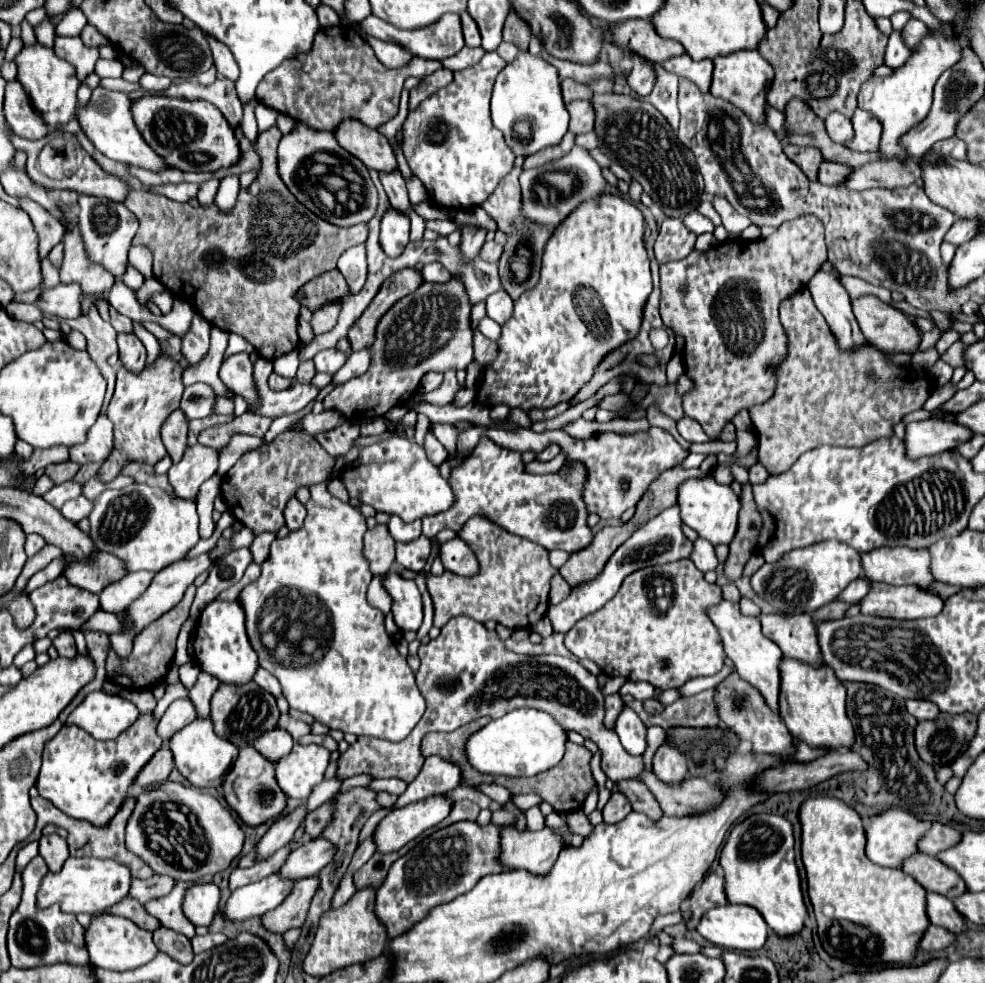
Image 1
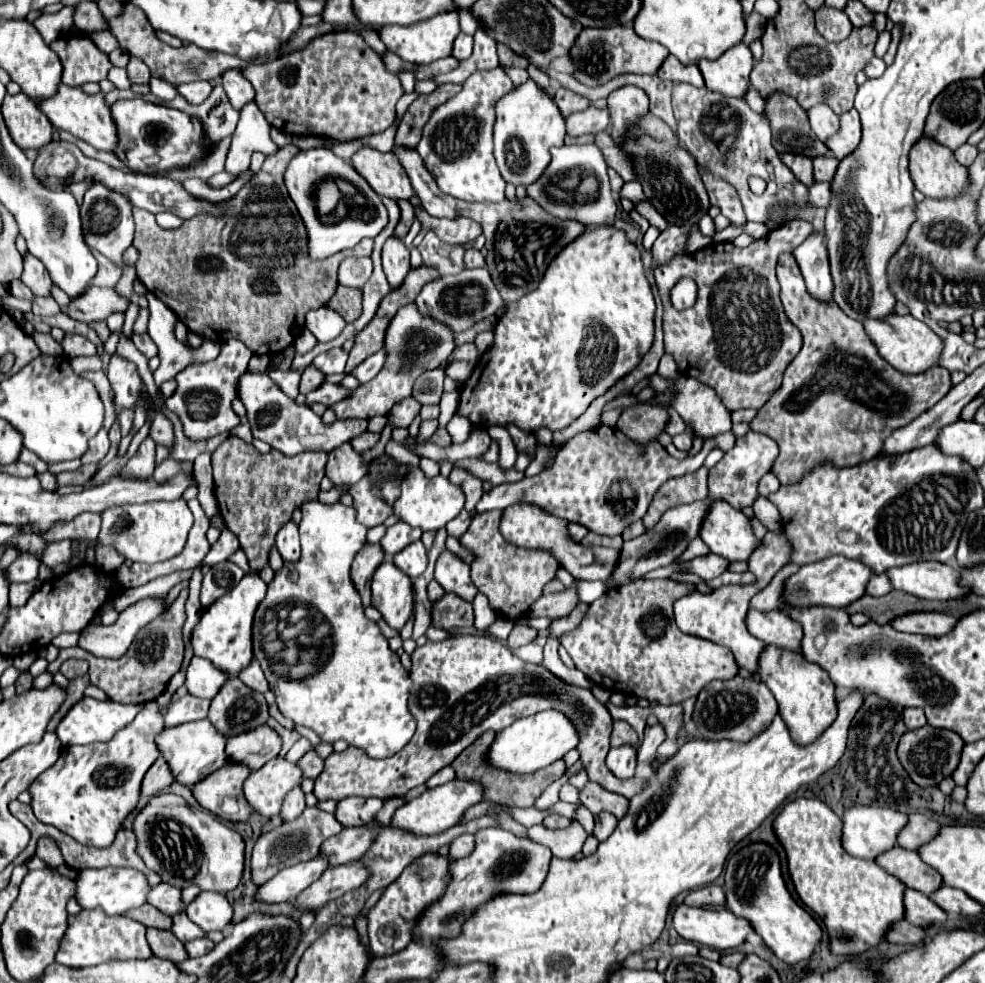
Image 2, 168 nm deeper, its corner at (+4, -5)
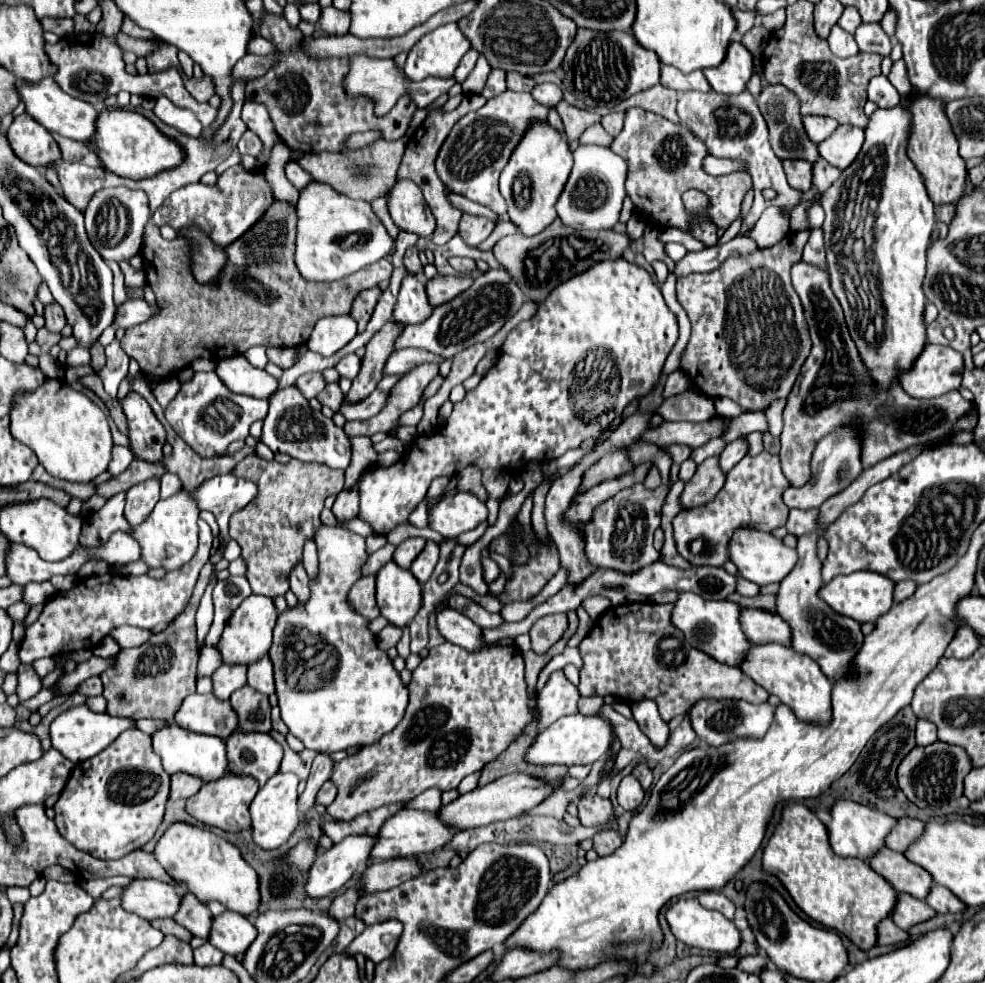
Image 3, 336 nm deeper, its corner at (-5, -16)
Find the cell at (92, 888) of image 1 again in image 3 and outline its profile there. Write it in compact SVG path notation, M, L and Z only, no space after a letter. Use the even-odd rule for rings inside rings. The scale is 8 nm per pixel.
M133 880L121 896L125 910L145 920L173 918L181 906L181 894L175 886L161 880Z

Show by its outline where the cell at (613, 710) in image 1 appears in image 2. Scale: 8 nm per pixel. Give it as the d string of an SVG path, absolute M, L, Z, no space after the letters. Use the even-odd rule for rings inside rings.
M614 721L610 741L612 741L612 747L624 745L624 743L638 745L638 735L636 735L636 731L634 731L626 721Z

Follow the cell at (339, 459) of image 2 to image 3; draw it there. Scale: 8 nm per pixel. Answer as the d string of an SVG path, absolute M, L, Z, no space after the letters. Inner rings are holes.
M343 490L341 494L337 494L337 500L333 504L333 514L339 520L339 524L343 524L345 520L357 518L357 514L359 514L359 494L353 494L349 490Z

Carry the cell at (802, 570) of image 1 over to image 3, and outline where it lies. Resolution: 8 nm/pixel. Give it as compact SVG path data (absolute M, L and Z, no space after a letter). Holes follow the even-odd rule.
M855 572L853 576L837 576L829 584L825 584L821 588L821 600L825 600L835 612L863 624L875 622L879 616L889 612L889 608L893 606L893 588L895 582L889 580L887 576L875 572Z

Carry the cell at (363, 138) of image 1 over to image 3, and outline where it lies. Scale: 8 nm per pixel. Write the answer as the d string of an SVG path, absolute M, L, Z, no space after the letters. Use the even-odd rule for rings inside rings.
M399 180L389 196L389 214L399 230L413 232L417 236L431 236L435 228L433 214L421 194L421 188L411 180Z

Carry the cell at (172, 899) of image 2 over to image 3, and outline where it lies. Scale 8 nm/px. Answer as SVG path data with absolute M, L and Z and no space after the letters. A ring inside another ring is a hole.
M185 894L183 904L181 904L181 912L177 912L175 920L177 920L177 924L185 926L193 936L199 936L199 938L205 938L205 940L209 938L213 914L193 894Z

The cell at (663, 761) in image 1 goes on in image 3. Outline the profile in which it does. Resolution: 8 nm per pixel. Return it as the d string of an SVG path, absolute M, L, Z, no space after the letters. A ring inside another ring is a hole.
M637 700L631 704L633 720L639 724L643 734L655 744L655 746L665 746L669 738L669 726L667 722L661 720L657 712L657 704L653 700Z

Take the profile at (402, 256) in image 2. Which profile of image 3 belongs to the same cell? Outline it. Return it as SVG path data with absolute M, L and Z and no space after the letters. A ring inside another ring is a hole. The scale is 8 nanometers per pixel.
M405 276L397 304L393 308L391 320L397 324L419 324L425 322L433 314L433 306L427 300L425 286L417 276Z

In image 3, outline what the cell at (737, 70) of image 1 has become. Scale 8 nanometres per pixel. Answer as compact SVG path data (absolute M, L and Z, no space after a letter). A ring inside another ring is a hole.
M731 42L725 60L715 68L705 68L703 74L711 88L719 94L743 92L753 72L753 56L741 42Z

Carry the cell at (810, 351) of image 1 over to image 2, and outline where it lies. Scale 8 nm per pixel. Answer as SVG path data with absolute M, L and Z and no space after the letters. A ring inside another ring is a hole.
M780 255L778 281L782 285L780 301L784 305L784 313L788 321L802 333L804 345L796 359L788 365L782 387L756 413L756 417L750 421L750 427L752 431L764 433L776 441L780 453L772 465L772 473L780 479L782 485L798 481L802 473L816 465L816 461L832 459L836 465L844 467L880 455L886 437L894 429L904 427L908 421L934 407L952 389L950 373L944 367L930 367L918 375L904 375L888 365L866 337L860 321L846 317L838 305L820 305L818 301L812 301L800 275L798 263L792 255Z

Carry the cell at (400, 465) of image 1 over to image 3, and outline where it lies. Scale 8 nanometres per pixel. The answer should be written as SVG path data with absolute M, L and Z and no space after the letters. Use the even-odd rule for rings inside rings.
M457 492L453 498L431 504L429 526L445 538L457 538L463 532L487 520L487 506L469 492Z

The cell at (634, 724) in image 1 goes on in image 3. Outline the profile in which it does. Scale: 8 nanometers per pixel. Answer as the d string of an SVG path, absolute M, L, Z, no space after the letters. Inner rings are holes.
M625 776L621 780L619 792L617 792L617 800L619 800L621 808L635 812L643 804L643 798L645 798L645 792L643 792L641 784L635 780L635 776Z

